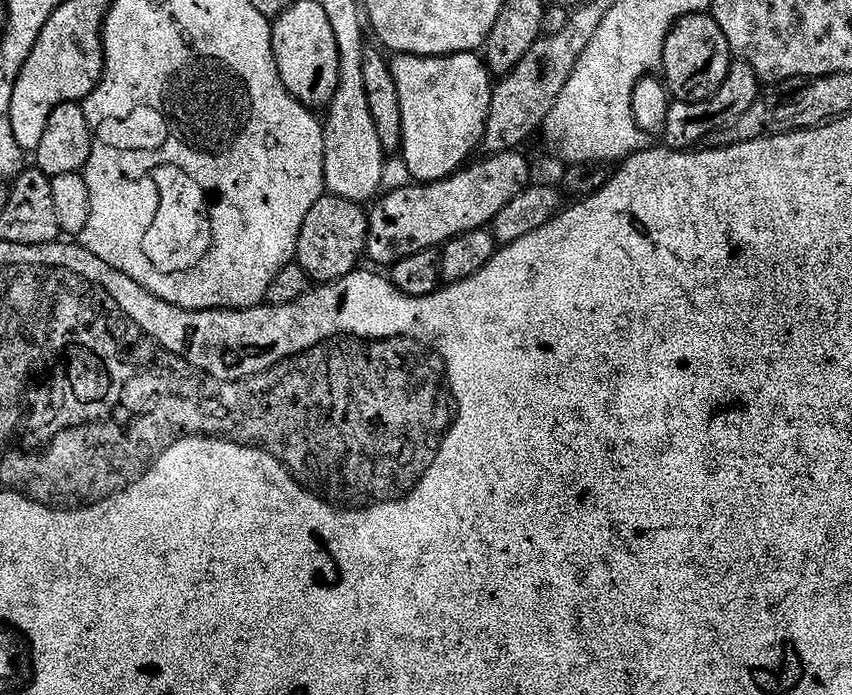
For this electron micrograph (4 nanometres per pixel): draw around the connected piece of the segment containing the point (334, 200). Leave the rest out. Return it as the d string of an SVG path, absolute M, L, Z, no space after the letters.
M325 194L314 206L310 206L310 214L302 222L302 230L298 234L295 259L306 270L306 274L316 282L341 280L344 276L357 271L356 264L365 255L368 247L368 212L357 201L347 200L341 196Z

